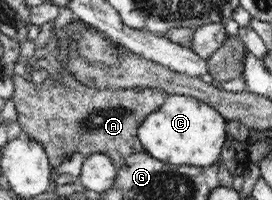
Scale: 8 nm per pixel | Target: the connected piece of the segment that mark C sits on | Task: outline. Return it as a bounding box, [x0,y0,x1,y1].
[137,94,226,168]

